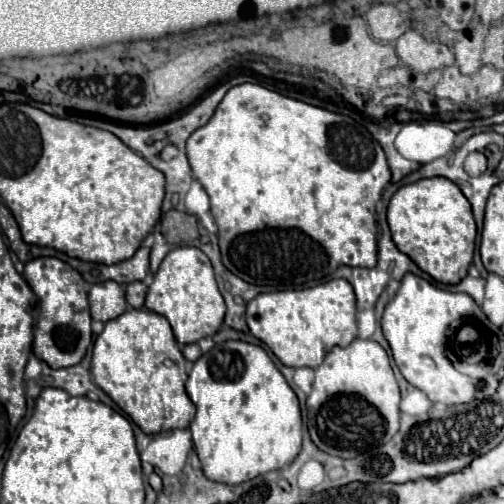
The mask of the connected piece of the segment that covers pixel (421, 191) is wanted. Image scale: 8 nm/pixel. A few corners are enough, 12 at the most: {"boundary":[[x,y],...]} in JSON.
{"boundary":[[446,178],[402,186],[392,240],[442,284],[472,264],[470,202]]}

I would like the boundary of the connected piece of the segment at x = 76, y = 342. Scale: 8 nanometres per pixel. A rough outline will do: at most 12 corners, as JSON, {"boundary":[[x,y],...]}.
{"boundary":[[58,258],[30,260],[40,300],[32,354],[54,370],[92,344],[90,284]]}

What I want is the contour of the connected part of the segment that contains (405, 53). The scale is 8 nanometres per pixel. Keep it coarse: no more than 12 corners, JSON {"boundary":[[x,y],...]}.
{"boundary":[[416,30],[396,42],[404,66],[428,74],[454,64],[440,42]]}

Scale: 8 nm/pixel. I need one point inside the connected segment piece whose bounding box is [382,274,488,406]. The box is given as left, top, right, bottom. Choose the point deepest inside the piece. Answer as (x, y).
(415, 321)

